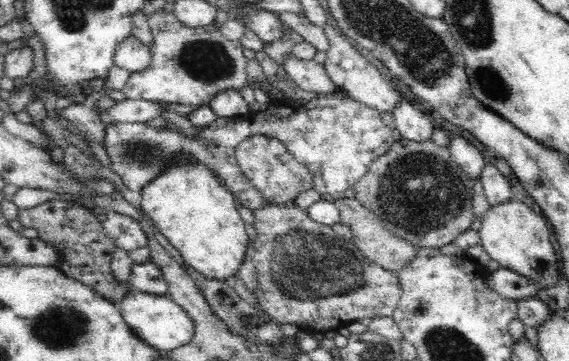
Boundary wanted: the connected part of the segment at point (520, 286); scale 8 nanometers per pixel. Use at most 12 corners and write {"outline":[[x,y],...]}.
{"outline":[[508,268],[487,278],[487,285],[502,298],[528,300],[539,288]]}

